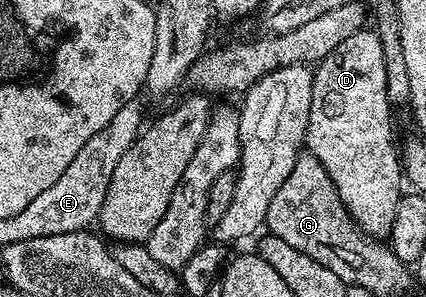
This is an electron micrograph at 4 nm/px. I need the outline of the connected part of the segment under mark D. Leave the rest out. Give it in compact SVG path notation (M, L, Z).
M363 29L352 33L352 37L340 41L340 45L336 45L336 49L332 49L332 53L328 53L328 57L324 57L314 71L312 109L308 113L305 146L308 148L309 154L314 155L316 161L320 161L320 165L324 165L324 169L328 169L328 177L332 177L332 185L336 185L336 193L340 193L340 201L344 201L348 213L354 218L354 222L357 223L359 229L371 237L389 236L392 221L396 217L396 205L402 200L404 194L402 161L399 148L396 145L394 148L394 127L390 124L390 112L392 112L392 106L386 92L384 49L381 48L380 37L374 29Z

